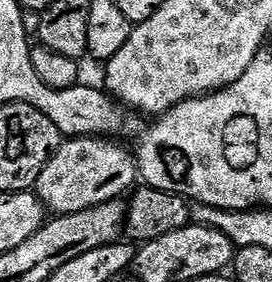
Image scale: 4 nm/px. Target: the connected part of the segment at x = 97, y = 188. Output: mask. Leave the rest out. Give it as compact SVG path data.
M113 138L66 139L37 179L35 191L41 203L50 213L66 216L124 197L124 192L128 193L138 183L139 173L134 153L121 144L124 143Z

